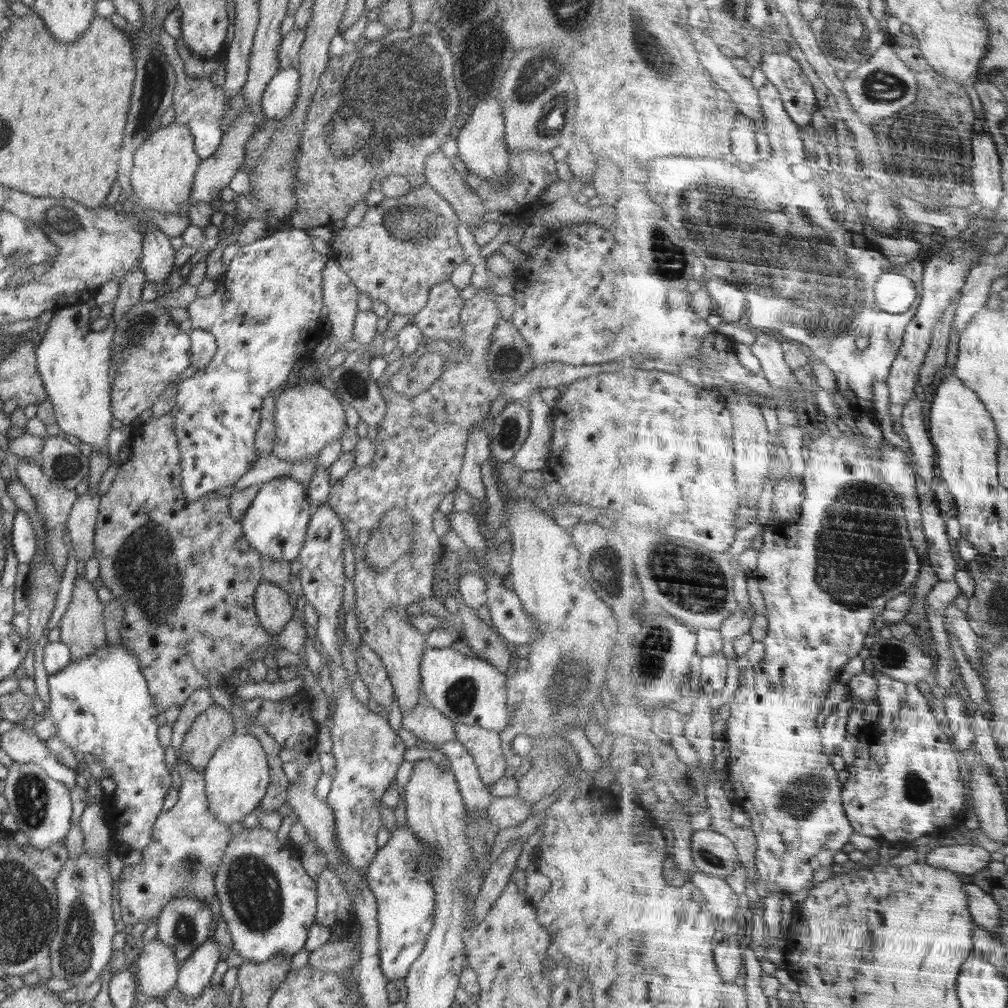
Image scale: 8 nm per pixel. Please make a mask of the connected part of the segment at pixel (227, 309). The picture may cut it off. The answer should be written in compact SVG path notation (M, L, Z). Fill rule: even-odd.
M286 229L286 231L273 232L266 237L262 237L254 242L240 247L237 254L232 258L228 270L223 273L219 280L217 290L206 296L201 294L188 307L188 313L191 316L190 328L201 328L208 330L214 336L217 352L212 361L205 368L196 370L196 373L190 378L180 381L176 393L176 402L171 409L170 414L174 420L174 434L178 440L178 448L181 456L181 481L184 496L188 502L198 500L206 493L224 492L231 485L238 482L254 466L258 456L255 451L254 442L256 442L256 432L261 420L261 406L270 393L277 393L284 382L290 378L292 370L296 370L296 364L304 361L306 364L314 356L316 344L320 343L326 337L324 318L324 290L322 289L322 269L328 262L328 258L314 251L312 238L305 229Z

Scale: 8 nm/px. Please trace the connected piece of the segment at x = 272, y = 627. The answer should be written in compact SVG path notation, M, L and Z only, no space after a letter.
M260 581L253 597L259 623L272 635L277 635L299 609L293 597L276 583Z

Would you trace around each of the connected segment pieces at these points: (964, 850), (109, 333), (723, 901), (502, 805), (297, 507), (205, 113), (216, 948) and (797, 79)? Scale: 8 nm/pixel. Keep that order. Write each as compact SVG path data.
M944 842L939 846L931 846L930 849L927 856L930 865L954 870L957 873L978 874L984 868L988 868L991 862L991 852L974 844L960 846L953 842Z
M74 304L64 309L53 310L46 317L50 324L40 346L37 348L38 373L42 379L48 399L52 401L55 410L56 426L62 434L72 435L80 442L88 444L92 449L106 449L108 437L112 431L113 414L111 409L111 344L116 323L112 315L103 332L90 328L89 312L91 304Z
M699 870L690 876L688 881L700 887L707 896L711 910L722 922L738 919L740 894L733 889L727 879Z
M506 796L494 798L488 808L487 816L497 829L513 828L529 818L530 807L521 803L518 797Z
M276 477L261 485L242 518L246 540L261 556L277 561L297 559L308 530L312 507L302 483L292 477Z
M174 58L172 60L174 66L176 86L174 89L174 100L172 106L176 112L175 121L178 124L186 125L193 134L194 146L196 154L201 160L210 158L221 143L223 130L221 122L225 116L226 97L222 86L215 85L208 77L190 77L186 73L182 59Z
M208 937L179 966L177 988L185 997L195 999L210 984L216 964L220 962L220 946Z
M765 50L762 68L768 78L780 89L784 104L792 118L802 126L812 124L819 110L814 86L800 62L788 52Z

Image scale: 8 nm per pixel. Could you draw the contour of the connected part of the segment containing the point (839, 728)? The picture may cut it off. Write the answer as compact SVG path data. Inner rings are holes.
M852 692L846 702L840 704L838 710L828 717L825 726L821 729L826 751L830 756L841 754L840 746L844 744L844 740L848 736L848 720L850 720L852 708L854 708L854 700L851 695Z

